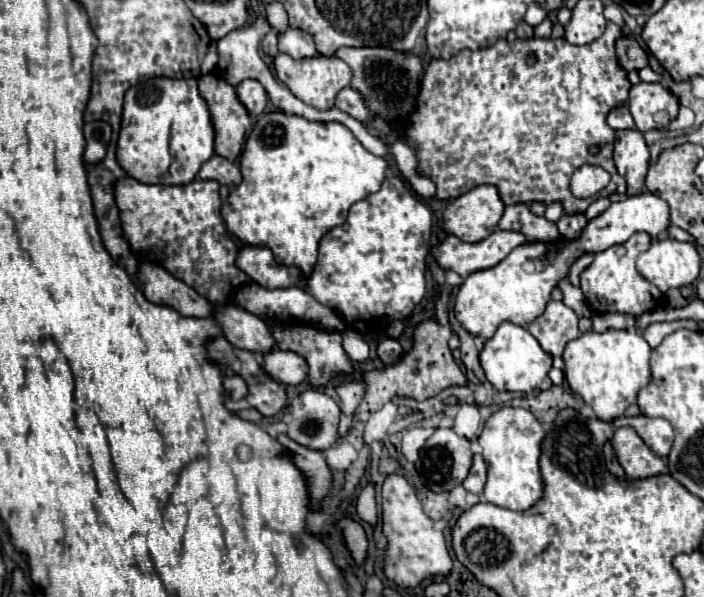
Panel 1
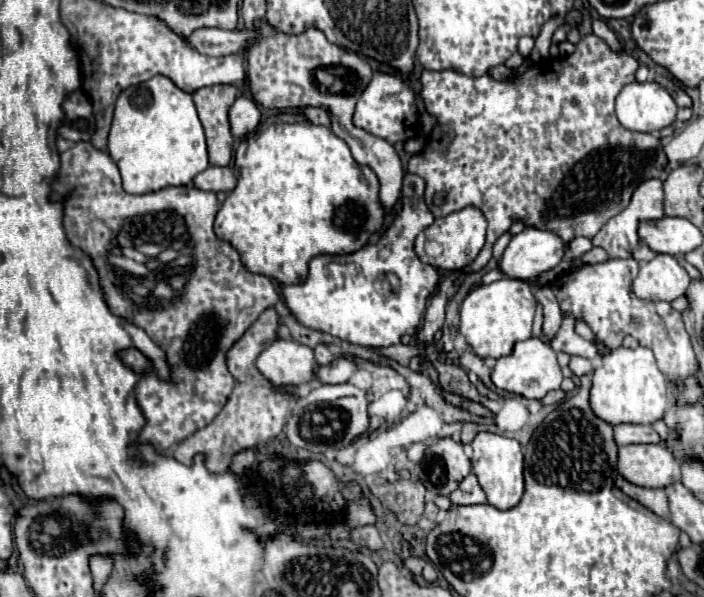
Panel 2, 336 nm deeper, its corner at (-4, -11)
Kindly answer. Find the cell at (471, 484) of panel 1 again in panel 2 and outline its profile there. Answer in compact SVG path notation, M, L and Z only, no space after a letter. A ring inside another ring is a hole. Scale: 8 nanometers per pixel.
M468 474L468 476L460 482L458 490L454 490L454 492L450 494L450 500L452 500L452 504L456 504L456 506L486 504L486 494L484 494L482 486L478 484L476 474Z

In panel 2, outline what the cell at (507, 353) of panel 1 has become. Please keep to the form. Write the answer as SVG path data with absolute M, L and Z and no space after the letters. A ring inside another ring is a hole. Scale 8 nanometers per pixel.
M528 338L524 342L516 342L508 356L496 360L496 366L492 370L492 382L500 390L524 396L528 400L542 400L546 392L560 388L562 370L556 362L556 352L550 344L544 344L538 338Z

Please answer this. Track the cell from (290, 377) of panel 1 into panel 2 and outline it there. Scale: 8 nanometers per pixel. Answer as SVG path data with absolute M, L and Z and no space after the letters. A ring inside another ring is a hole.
M344 356L332 360L330 364L326 366L318 366L316 368L316 380L320 384L342 384L342 382L348 382L350 376L356 372L356 364Z

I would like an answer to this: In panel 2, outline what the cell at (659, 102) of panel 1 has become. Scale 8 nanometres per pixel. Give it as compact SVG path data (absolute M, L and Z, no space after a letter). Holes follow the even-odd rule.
M632 82L616 98L616 118L634 132L656 132L676 120L678 106L656 82Z

